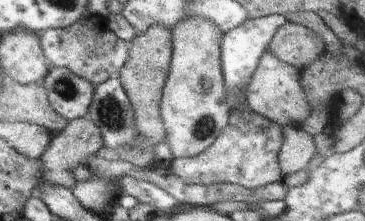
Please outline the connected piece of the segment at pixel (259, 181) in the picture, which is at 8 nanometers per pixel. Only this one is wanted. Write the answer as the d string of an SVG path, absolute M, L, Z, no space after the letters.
M242 92L227 93L226 101L229 103L231 114L227 126L215 142L194 157L172 158L170 165L177 178L206 185L229 183L251 190L283 180L282 170L278 165L278 152L283 138L282 128L253 112L242 98Z

